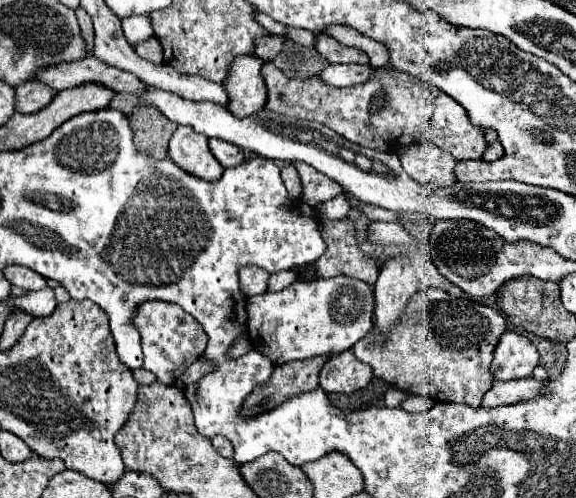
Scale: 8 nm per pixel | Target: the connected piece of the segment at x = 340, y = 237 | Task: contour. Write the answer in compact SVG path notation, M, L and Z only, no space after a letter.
M342 218L334 222L322 222L322 234L328 244L328 250L322 258L316 260L316 268L320 276L350 276L368 282L374 286L378 278L378 266L374 260L362 256L356 244L354 226Z

